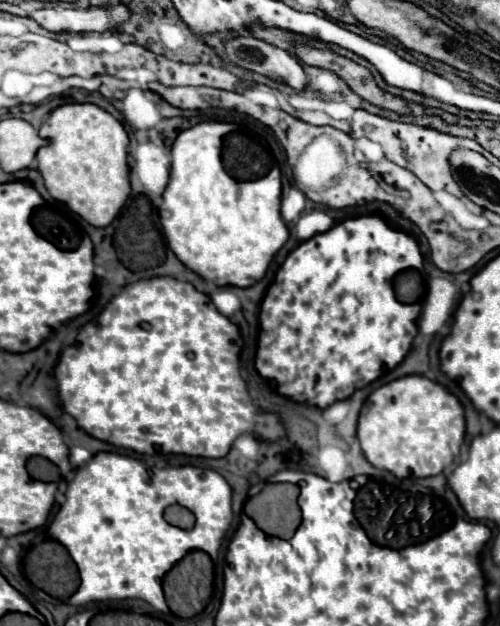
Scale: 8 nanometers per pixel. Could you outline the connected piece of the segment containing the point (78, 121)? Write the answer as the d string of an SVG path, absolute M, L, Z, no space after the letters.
M64 104L58 106L50 118L40 126L40 136L48 140L36 154L38 170L44 178L44 184L50 196L58 202L64 202L72 212L82 216L92 226L108 226L120 208L124 206L126 198L130 196L130 180L128 180L128 134L124 126L104 108L96 104Z

